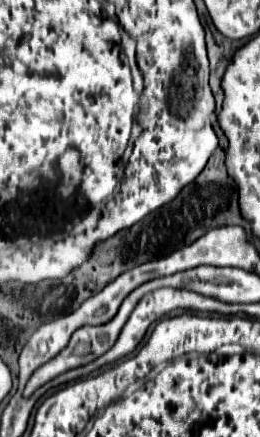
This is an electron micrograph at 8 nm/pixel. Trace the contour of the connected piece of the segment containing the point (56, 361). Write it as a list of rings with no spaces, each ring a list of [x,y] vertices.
[[[115,315],[105,325],[77,329],[73,333],[69,345],[57,357],[53,357],[51,363],[41,365],[31,375],[31,379],[27,381],[27,385],[23,389],[23,397],[31,397],[35,389],[39,389],[47,381],[55,379],[59,373],[65,373],[65,371],[69,371],[73,367],[79,367],[79,365],[87,365],[89,361],[93,361],[95,357],[99,357],[103,351],[111,349],[111,345],[119,337],[119,331],[121,331],[123,325],[125,325],[123,317]]]

